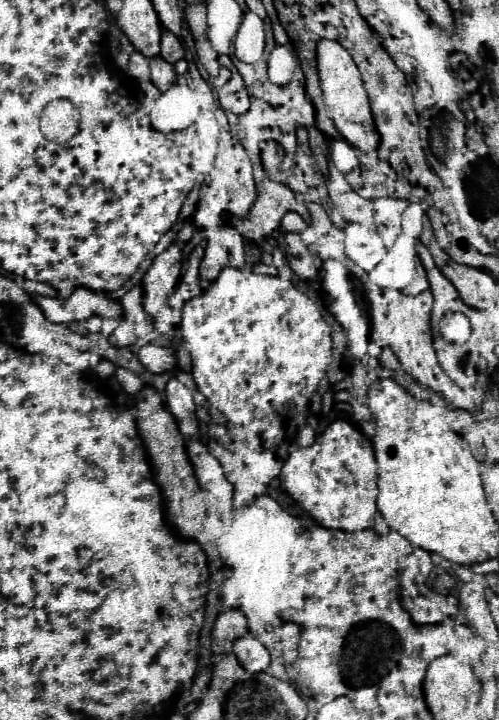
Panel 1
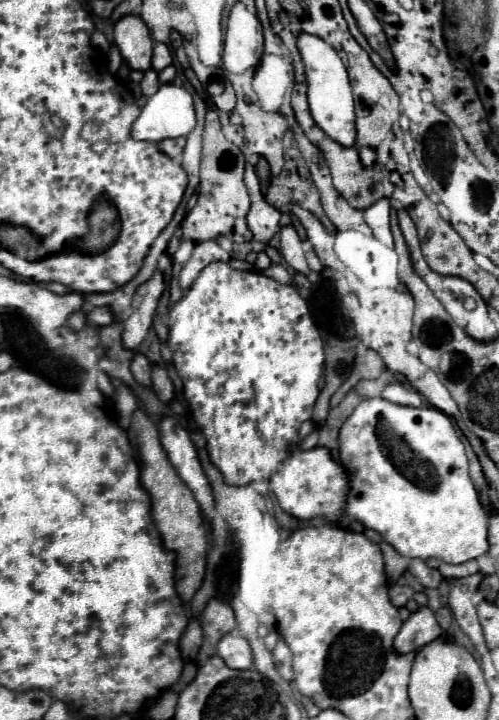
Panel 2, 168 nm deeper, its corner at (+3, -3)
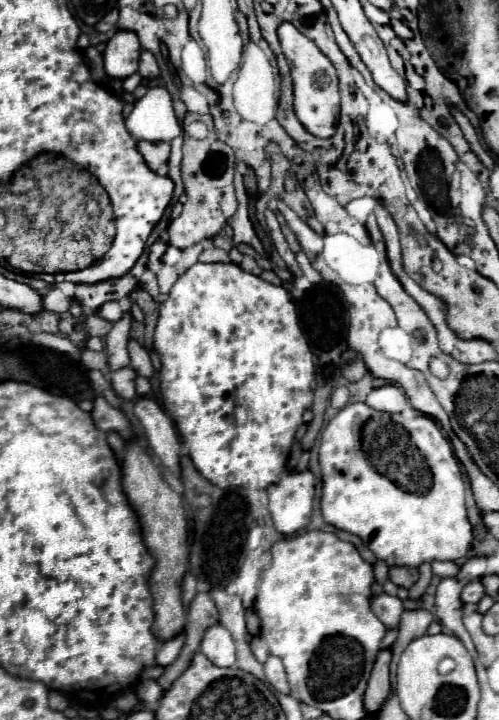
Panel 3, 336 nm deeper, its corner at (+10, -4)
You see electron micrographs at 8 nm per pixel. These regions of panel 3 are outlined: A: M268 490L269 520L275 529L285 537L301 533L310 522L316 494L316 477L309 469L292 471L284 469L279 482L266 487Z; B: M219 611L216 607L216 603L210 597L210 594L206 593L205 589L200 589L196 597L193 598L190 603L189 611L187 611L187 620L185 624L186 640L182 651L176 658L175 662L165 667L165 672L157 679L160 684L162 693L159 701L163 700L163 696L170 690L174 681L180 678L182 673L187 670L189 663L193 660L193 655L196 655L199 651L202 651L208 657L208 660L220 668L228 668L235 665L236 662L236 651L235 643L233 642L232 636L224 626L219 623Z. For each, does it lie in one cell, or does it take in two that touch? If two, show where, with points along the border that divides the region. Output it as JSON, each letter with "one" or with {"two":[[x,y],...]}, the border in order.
{"A":"one","B":{"two":[[218,623],[211,625],[204,632],[199,643],[199,650]]}}

